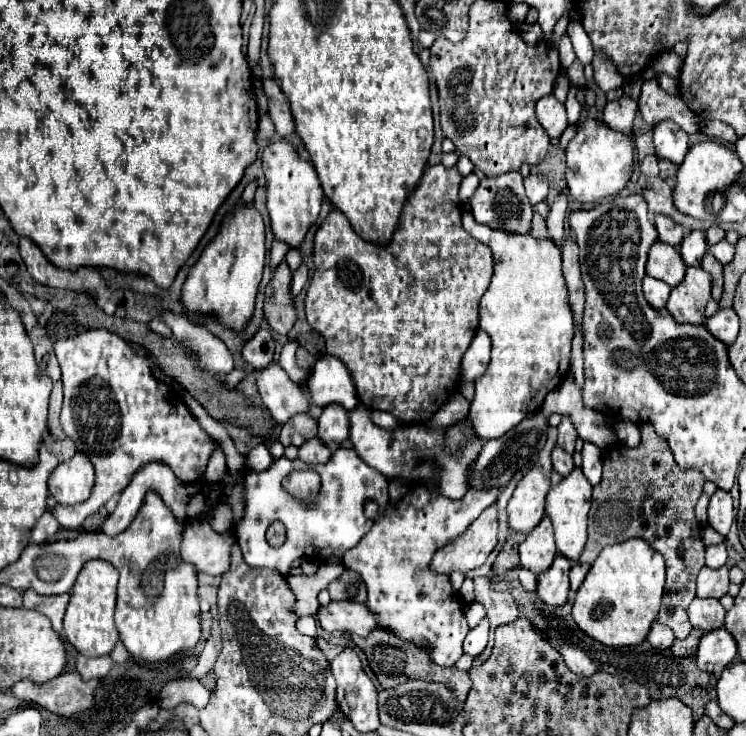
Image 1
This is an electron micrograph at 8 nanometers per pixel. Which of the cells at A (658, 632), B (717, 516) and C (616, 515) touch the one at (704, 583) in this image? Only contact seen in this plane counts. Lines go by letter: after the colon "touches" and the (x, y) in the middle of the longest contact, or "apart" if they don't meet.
A: apart
B: apart
C: touches (695, 580)

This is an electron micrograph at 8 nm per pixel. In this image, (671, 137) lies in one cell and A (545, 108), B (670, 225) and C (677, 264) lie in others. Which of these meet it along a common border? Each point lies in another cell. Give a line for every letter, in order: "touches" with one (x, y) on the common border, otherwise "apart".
A: apart
B: apart
C: apart

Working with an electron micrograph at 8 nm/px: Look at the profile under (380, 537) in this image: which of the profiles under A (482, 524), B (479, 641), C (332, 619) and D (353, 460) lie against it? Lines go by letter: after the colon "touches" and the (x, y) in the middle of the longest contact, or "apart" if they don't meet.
A: touches (455, 539)
B: touches (463, 640)
C: touches (375, 612)
D: touches (368, 518)

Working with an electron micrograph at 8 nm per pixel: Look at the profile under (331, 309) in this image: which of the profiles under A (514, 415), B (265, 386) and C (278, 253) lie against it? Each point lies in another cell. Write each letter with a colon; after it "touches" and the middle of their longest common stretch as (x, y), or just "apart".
A: touches (491, 263)
B: apart
C: apart

